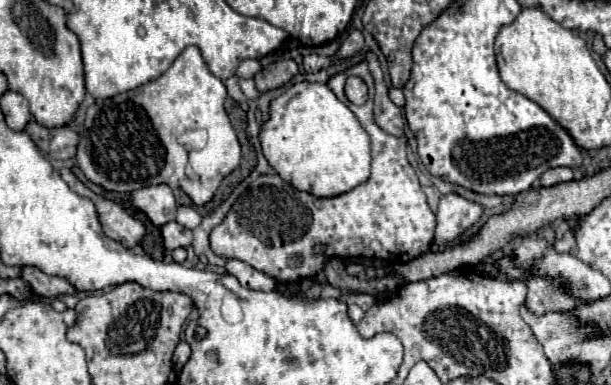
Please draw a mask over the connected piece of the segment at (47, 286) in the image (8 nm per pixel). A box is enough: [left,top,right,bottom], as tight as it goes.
[20,267,70,297]

